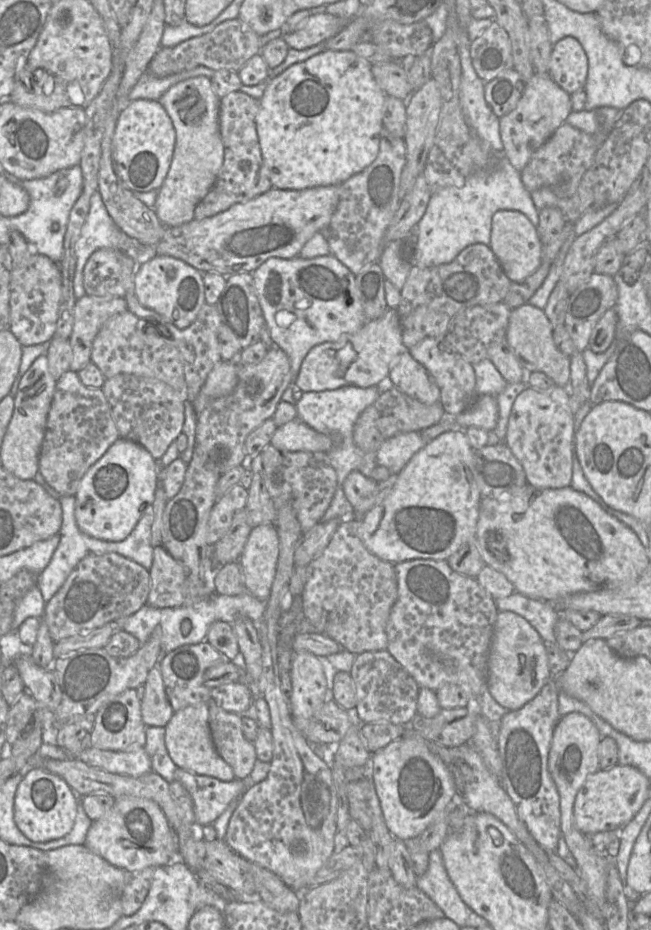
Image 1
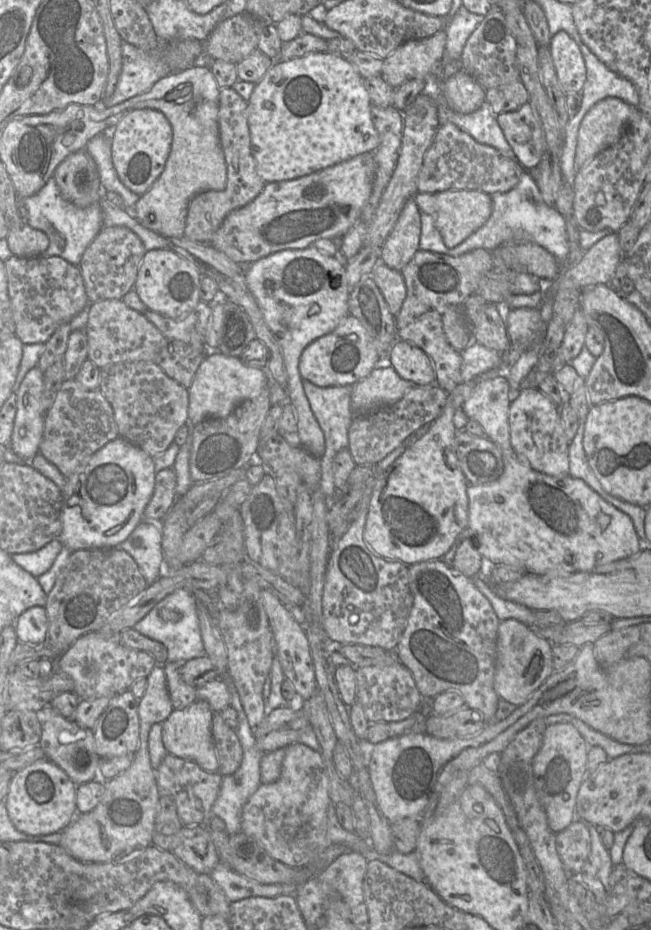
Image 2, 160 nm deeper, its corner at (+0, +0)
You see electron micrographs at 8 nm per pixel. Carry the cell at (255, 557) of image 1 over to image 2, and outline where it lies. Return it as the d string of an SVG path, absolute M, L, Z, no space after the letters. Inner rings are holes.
M262 589L260 591L260 600L273 633L275 656L279 659L286 679L292 683L299 698L305 701L318 691L314 663L307 634L304 628L294 620L289 609L286 608L271 591Z

